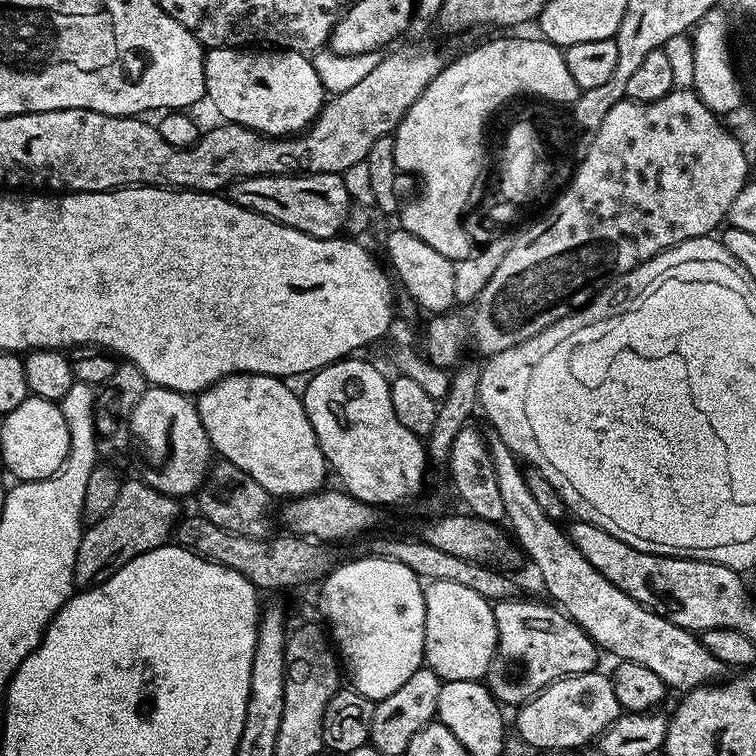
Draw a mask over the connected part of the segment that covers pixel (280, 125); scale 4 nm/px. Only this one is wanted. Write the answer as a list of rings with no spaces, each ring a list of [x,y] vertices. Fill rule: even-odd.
[[[248,46],[239,48],[210,48],[204,54],[204,77],[206,100],[216,107],[221,121],[241,124],[264,136],[290,137],[304,131],[324,107],[326,93],[311,59],[302,52],[287,50],[253,50]]]

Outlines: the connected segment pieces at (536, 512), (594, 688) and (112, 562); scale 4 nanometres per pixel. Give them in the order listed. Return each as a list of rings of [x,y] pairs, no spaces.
[[[491,430],[484,432],[484,441],[490,450],[490,462],[494,462],[494,475],[498,481],[498,490],[504,507],[504,520],[509,524],[507,527],[519,551],[523,555],[525,552],[532,559],[532,564],[536,567],[545,590],[548,591],[547,599],[564,615],[569,616],[596,643],[597,648],[607,655],[609,652],[610,655],[616,656],[617,661],[638,662],[638,666],[646,666],[646,670],[654,670],[654,674],[658,674],[658,678],[662,678],[662,682],[669,689],[680,688],[681,693],[686,693],[691,692],[693,688],[703,688],[719,681],[723,677],[720,675],[726,672],[726,665],[718,662],[718,658],[714,658],[714,654],[706,650],[703,639],[699,635],[687,632],[684,628],[674,626],[674,622],[659,616],[652,609],[634,602],[634,598],[630,598],[630,594],[622,594],[622,590],[618,590],[614,582],[606,582],[606,578],[598,574],[598,570],[594,570],[594,566],[590,566],[586,558],[582,558],[578,546],[574,546],[567,531],[557,521],[546,518],[544,511],[538,507],[538,501],[530,495],[530,486],[526,486],[521,461],[516,453],[510,450],[510,446],[506,446],[506,442],[502,442],[499,434]]]
[[[603,671],[583,672],[577,676],[564,676],[546,686],[541,692],[529,700],[528,703],[519,705],[516,716],[516,732],[532,748],[580,748],[583,744],[595,741],[612,723],[622,715],[618,698],[614,694],[614,686]]]
[[[125,479],[120,485],[118,499],[106,518],[83,529],[74,562],[74,584],[77,589],[92,588],[110,579],[126,562],[169,543],[181,519],[177,497],[167,496],[151,488],[143,479]]]

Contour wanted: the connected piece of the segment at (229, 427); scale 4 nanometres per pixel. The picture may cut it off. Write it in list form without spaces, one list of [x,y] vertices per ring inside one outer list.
[[[257,372],[237,374],[211,384],[199,393],[195,401],[215,455],[221,461],[238,466],[238,470],[254,478],[254,482],[258,482],[258,486],[266,489],[273,498],[309,496],[311,492],[321,491],[325,487],[324,479],[330,476],[328,461],[324,458],[324,451],[320,448],[316,432],[306,414],[303,399],[297,389],[295,392],[288,384],[291,383],[278,376],[263,376]]]

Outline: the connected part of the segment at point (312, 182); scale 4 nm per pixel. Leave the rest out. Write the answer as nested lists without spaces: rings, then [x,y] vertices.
[[[335,172],[334,174],[310,174],[309,176],[251,176],[245,180],[238,180],[230,188],[230,199],[238,206],[248,208],[251,212],[262,214],[271,220],[277,220],[279,224],[290,226],[294,230],[302,230],[302,234],[310,234],[314,238],[322,238],[323,240],[330,240],[339,237],[345,231],[345,224],[347,223],[348,211],[352,208],[354,200],[348,197],[348,184],[341,173]]]

